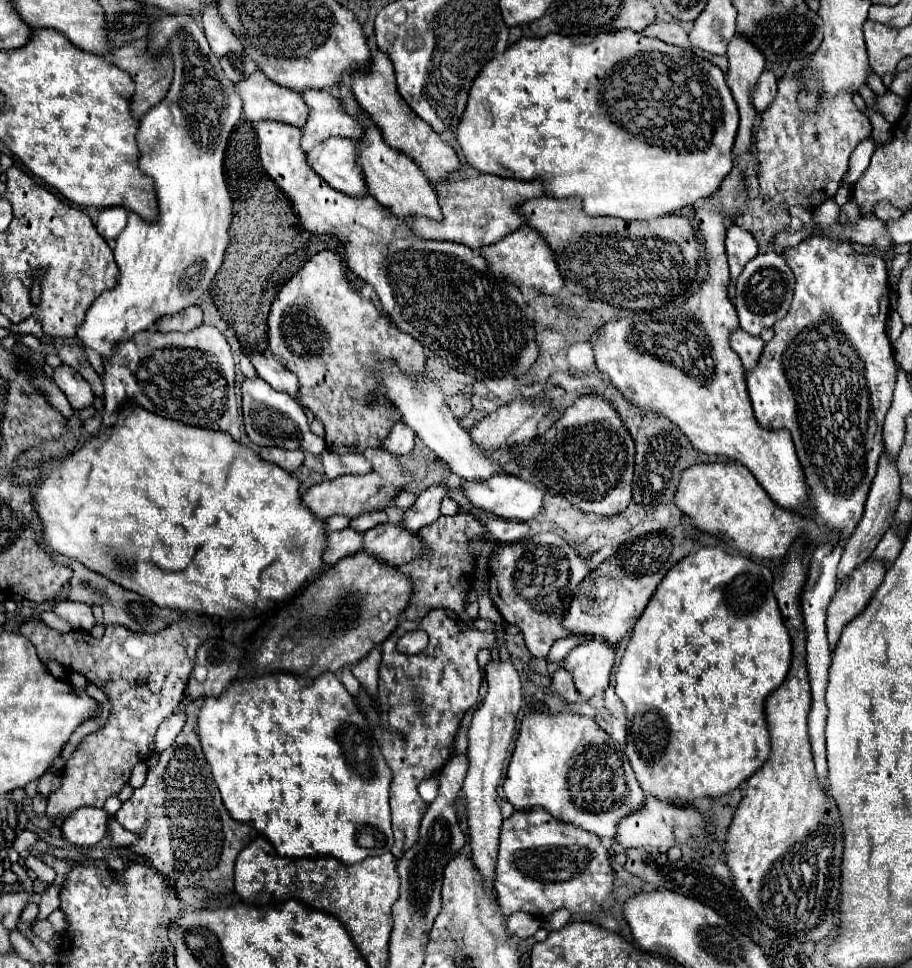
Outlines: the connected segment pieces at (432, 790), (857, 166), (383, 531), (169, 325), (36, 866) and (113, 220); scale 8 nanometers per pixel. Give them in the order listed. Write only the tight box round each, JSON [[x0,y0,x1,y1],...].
[[418,776,438,804],[846,136,876,186],[364,524,426,566],[156,306,202,332],[32,859,56,884],[96,206,128,240]]

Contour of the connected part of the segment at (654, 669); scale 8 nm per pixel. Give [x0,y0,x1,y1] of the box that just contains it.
[616,548,792,804]

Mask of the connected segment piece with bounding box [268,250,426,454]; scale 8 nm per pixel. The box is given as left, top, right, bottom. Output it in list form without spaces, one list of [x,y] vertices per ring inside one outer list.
[[[324,250],[312,256],[302,270],[298,270],[288,284],[278,292],[272,312],[268,316],[268,344],[276,358],[280,358],[286,368],[298,378],[298,402],[312,410],[312,414],[324,424],[326,448],[334,454],[362,454],[366,448],[380,448],[384,438],[390,434],[394,422],[400,420],[400,412],[392,408],[390,402],[368,408],[366,396],[370,392],[370,382],[376,382],[374,364],[380,360],[392,360],[410,378],[418,380],[426,376],[426,356],[424,348],[412,336],[400,332],[384,312],[380,312],[372,300],[364,300],[358,290],[346,280],[342,258],[336,252]]]

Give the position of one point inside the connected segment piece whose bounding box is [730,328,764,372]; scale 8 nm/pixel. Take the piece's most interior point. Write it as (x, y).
(749, 349)

